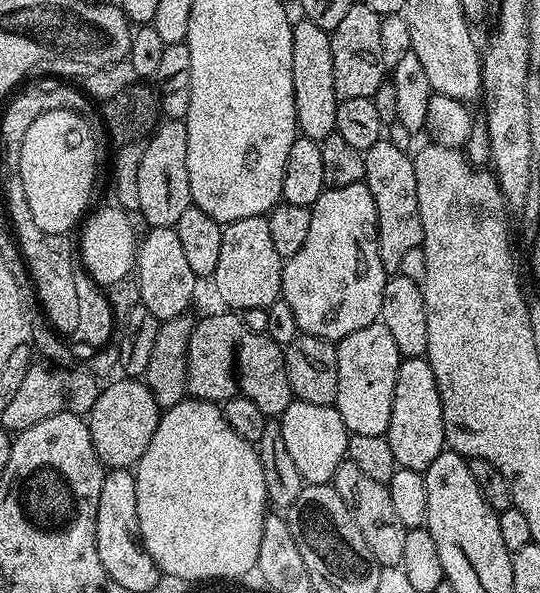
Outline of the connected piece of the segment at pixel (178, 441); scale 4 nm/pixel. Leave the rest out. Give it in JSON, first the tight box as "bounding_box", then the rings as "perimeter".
{"bounding_box":[134,399,268,577],"perimeter":[[[187,399],[165,410],[159,416],[156,435],[152,435],[152,443],[148,443],[144,455],[138,460],[134,478],[136,479],[136,501],[138,503],[142,542],[148,551],[148,555],[152,555],[153,560],[162,562],[162,565],[165,565],[166,569],[170,569],[170,572],[186,577],[204,577],[207,574],[215,573],[241,573],[248,567],[258,564],[262,528],[266,522],[268,512],[266,488],[264,487],[264,471],[260,467],[257,448],[236,433],[229,425],[223,410],[215,402]]]}

